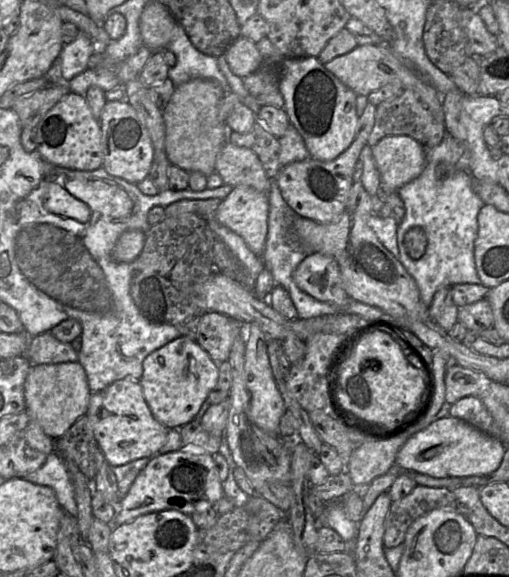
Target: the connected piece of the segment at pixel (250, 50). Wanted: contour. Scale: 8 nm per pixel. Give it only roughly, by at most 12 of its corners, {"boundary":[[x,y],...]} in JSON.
{"boundary":[[237,38],[223,55],[241,78],[262,63],[255,43]]}

